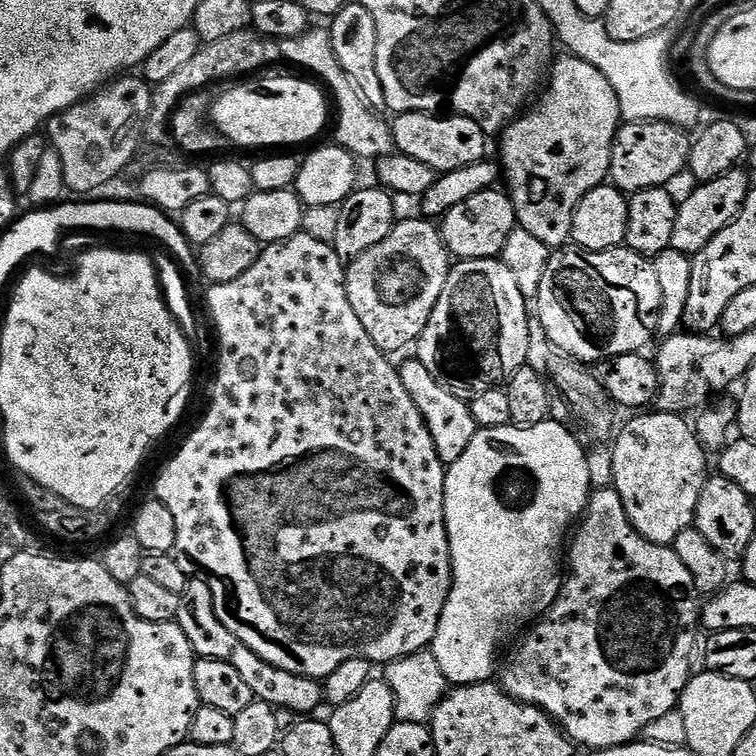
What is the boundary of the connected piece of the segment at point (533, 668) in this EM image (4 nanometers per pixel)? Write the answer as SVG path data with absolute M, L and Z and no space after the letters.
M615 487L597 488L593 491L592 495L588 497L588 507L584 509L583 517L575 532L566 552L567 563L569 560L572 565L569 568L567 565L560 597L552 603L549 612L544 613L539 620L535 621L534 627L531 629L533 632L525 638L524 645L509 658L508 665L505 668L503 665L498 680L504 691L515 700L520 700L523 704L533 704L551 716L573 745L580 747L581 744L582 747L589 748L589 750L617 748L619 744L633 743L648 724L656 722L663 715L677 711L680 695L683 694L684 688L692 676L690 650L694 646L698 628L698 602L696 604L698 593L694 586L694 578L690 578L690 570L686 570L682 558L678 558L678 554L670 546L655 544L642 534L638 534L638 530L630 522L626 510L622 506L622 498L617 494Z

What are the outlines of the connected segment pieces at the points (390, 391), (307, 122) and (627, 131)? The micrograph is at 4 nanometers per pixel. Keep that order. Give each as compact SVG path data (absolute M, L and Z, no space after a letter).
M297 234L297 235L295 235L295 236L291 236L291 238L289 238L289 239L288 239L288 240L283 240L283 241L282 241L282 242L278 242L278 243L277 243L277 244L270 244L270 245L267 245L267 247L265 247L265 248L264 248L264 249L263 249L263 251L261 251L261 254L260 254L260 256L259 256L259 258L257 258L257 260L256 260L256 261L255 261L255 262L254 262L254 266L250 266L250 270L246 270L246 274L242 274L242 275L240 275L240 277L238 277L238 278L234 278L234 282L222 282L222 283L221 283L221 284L213 284L213 285L211 285L211 287L209 287L209 288L208 288L208 289L207 289L207 290L208 290L208 291L209 291L209 292L208 292L208 316L209 316L209 318L210 318L210 319L212 319L212 324L213 324L213 326L214 326L214 327L216 327L216 344L217 344L217 346L218 346L218 347L220 347L220 357L218 357L218 358L217 358L217 360L216 360L216 381L214 381L214 382L213 382L213 384L212 384L212 397L210 397L210 398L209 398L209 400L208 400L208 409L206 409L206 410L205 410L205 412L204 412L204 417L202 417L202 418L201 418L201 420L200 420L200 425L198 425L198 426L197 426L197 428L196 428L196 429L194 429L194 430L193 430L193 432L192 432L192 433L190 433L190 434L189 434L189 436L188 436L188 437L186 437L186 438L185 438L185 440L184 440L184 445L182 445L182 446L181 446L181 448L180 448L180 449L178 449L178 450L177 450L177 452L176 452L176 453L174 453L174 454L173 454L173 456L172 456L172 457L170 457L170 458L169 458L169 460L168 460L168 465L166 465L166 466L165 466L165 468L164 468L164 469L162 469L162 470L161 470L161 472L160 472L160 473L158 473L158 474L157 474L157 476L156 476L156 492L154 492L154 496L155 496L155 499L157 499L157 500L160 500L160 501L161 501L161 502L162 502L162 506L166 506L166 510L170 510L170 514L174 514L174 530L175 530L175 531L176 531L176 546L175 546L175 549L174 549L174 552L175 552L175 555L176 555L176 556L177 556L177 557L180 557L180 558L182 558L182 559L181 559L181 560L180 560L180 561L179 561L179 563L180 563L180 566L181 566L181 569L182 569L182 570L183 570L183 571L184 571L184 573L185 573L185 575L186 575L186 576L187 576L187 577L188 577L188 578L195 578L195 579L197 579L197 580L201 580L201 581L202 581L202 582L206 582L206 586L210 586L210 594L211 594L211 595L212 595L212 601L213 601L213 602L214 602L214 614L218 614L218 622L222 622L222 626L226 626L226 630L230 630L230 634L234 634L234 638L238 638L238 639L239 639L239 640L241 640L241 641L242 641L242 642L243 642L243 644L244 644L244 645L246 645L246 647L247 647L247 648L249 648L249 649L250 649L250 650L254 650L254 654L258 654L258 658L262 658L262 659L263 659L263 660L265 660L265 661L266 661L266 662L270 662L270 666L276 666L276 667L277 667L277 668L278 668L278 670L286 670L286 671L287 671L287 672L289 672L289 673L290 673L290 674L294 674L294 675L295 675L295 676L308 676L308 677L310 677L310 678L311 678L311 679L312 679L312 680L319 680L319 681L323 681L323 679L324 679L324 677L326 677L326 676L329 676L329 675L330 675L330 674L334 674L334 670L338 670L338 666L342 666L342 662L350 662L350 658L362 658L362 659L363 659L363 660L369 660L369 662L370 662L370 663L372 663L372 665L373 665L373 666L383 666L383 665L386 665L386 664L388 664L388 663L390 663L390 662L391 662L391 660L401 660L401 659L402 659L402 658L406 658L406 657L407 657L407 656L409 656L409 655L410 655L410 654L414 654L414 653L415 653L415 652L422 652L422 651L425 651L425 649L427 649L427 648L428 648L428 647L429 647L429 645L431 645L431 643L432 643L432 639L433 639L433 638L434 638L434 634L435 634L435 633L436 633L436 631L437 631L437 630L438 630L438 618L439 618L439 617L440 617L440 615L441 615L441 614L442 614L442 610L443 610L443 609L444 609L444 607L445 607L445 606L446 606L446 598L447 598L447 597L448 597L448 595L449 595L449 594L450 594L450 590L451 590L451 589L452 589L452 559L451 559L451 558L450 558L450 542L449 542L449 541L448 541L448 531L447 531L447 530L446 530L446 522L445 522L445 521L444 521L444 478L445 478L445 475L446 475L446 466L445 466L445 465L444 465L444 463L442 463L442 462L441 462L441 460L440 460L440 459L439 459L439 458L438 458L438 450L434 450L434 438L430 438L430 430L429 430L429 429L428 429L428 427L427 427L427 426L426 426L426 422L425 422L425 421L424 421L424 419L423 419L423 418L422 418L422 414L421 414L421 413L420 413L420 411L419 411L419 410L418 410L418 406L414 406L414 398L410 398L410 394L406 394L406 386L402 386L402 378L401 378L401 377L400 377L400 370L399 370L399 367L397 367L397 365L396 365L396 364L395 364L395 363L394 363L394 364L393 364L393 365L392 365L392 364L391 364L391 362L390 362L390 361L388 361L388 360L391 360L391 359L389 359L389 357L388 357L388 356L387 356L387 355L385 355L385 353L383 353L383 352L381 352L381 350L380 350L380 348L379 348L379 347L378 347L378 346L374 346L374 342L373 342L373 341L372 341L372 339L371 339L371 338L370 338L370 334L366 334L366 326L362 326L362 322L358 322L358 314L354 314L354 306L350 306L350 298L349 298L349 297L348 297L348 292L347 292L347 291L346 291L346 290L345 290L345 288L344 288L344 282L345 282L345 279L346 279L346 264L345 264L345 261L343 261L343 260L341 260L341 258L340 258L340 255L339 255L339 254L338 254L338 253L337 253L337 252L336 252L336 249L335 249L335 248L333 248L333 247L332 247L332 245L331 245L331 244L327 244L327 243L326 243L326 242L318 242L318 241L317 241L317 240L315 240L315 239L314 239L314 238L310 238L310 237L309 237L309 236L306 236L306 235L303 235L303 234Z
M268 76L265 80L256 79L260 78L237 83L232 86L237 88L222 93L212 104L211 127L227 143L229 140L240 148L276 150L279 149L276 148L279 144L304 144L307 140L314 139L323 130L324 123L327 120L329 123L329 101L311 79L299 80L296 76Z
M638 120L621 123L612 143L610 180L625 194L647 188L671 185L671 180L688 166L690 136L683 127L667 124L664 120Z

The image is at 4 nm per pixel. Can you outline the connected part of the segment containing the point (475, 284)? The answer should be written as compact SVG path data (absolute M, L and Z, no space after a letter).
M503 259L462 260L448 269L446 286L434 306L434 314L430 314L426 330L420 335L418 358L430 370L430 374L434 374L438 386L457 394L484 392L487 388L503 385L509 376L525 367L529 323L529 305Z

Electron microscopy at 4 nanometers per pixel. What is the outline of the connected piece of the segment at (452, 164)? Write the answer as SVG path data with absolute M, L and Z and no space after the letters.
M402 112L395 117L396 121L391 121L392 129L391 140L396 143L397 149L403 155L410 158L418 158L418 162L424 162L426 166L430 166L432 171L437 174L443 174L450 170L458 170L462 166L470 166L471 164L479 164L485 159L484 156L484 140L486 134L482 130L482 126L478 126L478 122L474 122L465 116L455 114L429 114L426 112Z

